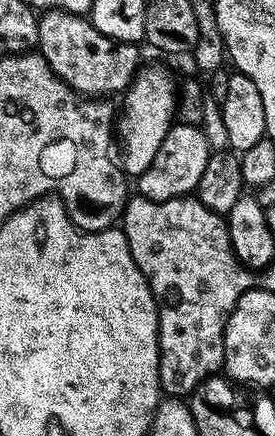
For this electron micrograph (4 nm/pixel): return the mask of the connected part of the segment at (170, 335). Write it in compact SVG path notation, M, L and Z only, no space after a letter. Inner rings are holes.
M137 194L131 195L120 213L120 227L122 233L126 236L136 266L142 271L144 278L150 282L150 293L154 295L154 303L158 306L158 383L161 391L174 398L189 397L197 384L201 384L207 376L219 371L220 333L226 324L226 317L238 300L239 293L255 287L255 273L251 269L245 268L243 264L238 263L238 259L234 257L234 251L230 249L230 239L228 238L225 219L219 213L208 210L208 206L204 206L197 198L178 196L175 200L156 201L146 200L143 196Z

